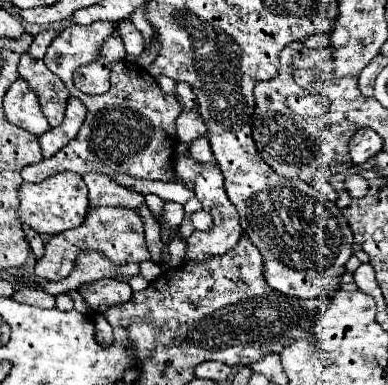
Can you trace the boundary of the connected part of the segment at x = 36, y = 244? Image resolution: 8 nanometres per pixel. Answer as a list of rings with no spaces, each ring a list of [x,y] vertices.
[[[23,226],[23,230],[25,230],[25,236],[27,236],[27,240],[29,240],[29,246],[31,246],[31,250],[33,250],[35,260],[39,260],[39,258],[43,256],[43,240],[41,240],[41,236],[39,236],[35,230],[31,230],[29,226]]]

